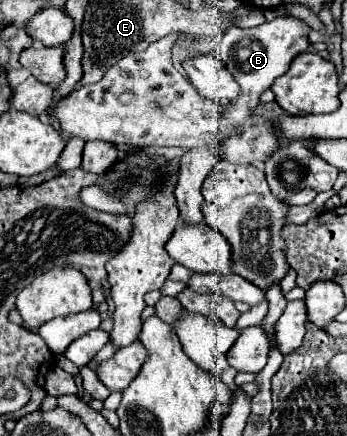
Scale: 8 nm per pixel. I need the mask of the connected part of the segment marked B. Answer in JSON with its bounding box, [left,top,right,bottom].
[215,17,311,141]

